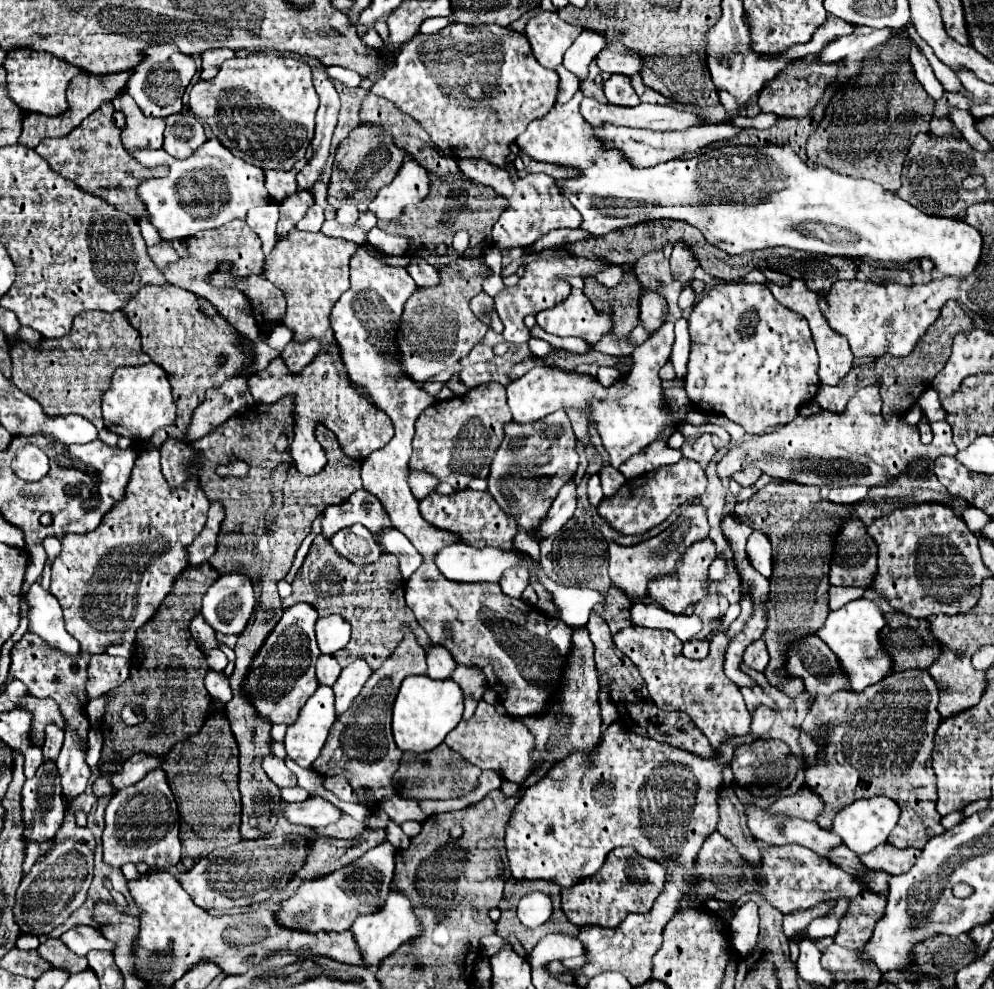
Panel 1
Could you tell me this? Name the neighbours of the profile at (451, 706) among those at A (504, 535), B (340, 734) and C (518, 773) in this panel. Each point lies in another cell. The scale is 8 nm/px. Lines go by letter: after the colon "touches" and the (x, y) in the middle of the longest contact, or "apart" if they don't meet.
A: apart
B: touches (392, 710)
C: touches (451, 731)

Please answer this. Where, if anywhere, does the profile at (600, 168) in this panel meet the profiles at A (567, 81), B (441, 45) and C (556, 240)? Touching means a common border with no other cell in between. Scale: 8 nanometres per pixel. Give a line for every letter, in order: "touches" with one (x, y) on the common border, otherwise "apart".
A: touches (569, 99)
B: touches (534, 120)
C: touches (586, 231)

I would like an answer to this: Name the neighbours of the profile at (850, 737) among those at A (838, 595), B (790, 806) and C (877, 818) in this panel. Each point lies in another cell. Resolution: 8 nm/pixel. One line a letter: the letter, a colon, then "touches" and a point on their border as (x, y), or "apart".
A: apart
B: touches (821, 800)
C: touches (870, 798)

